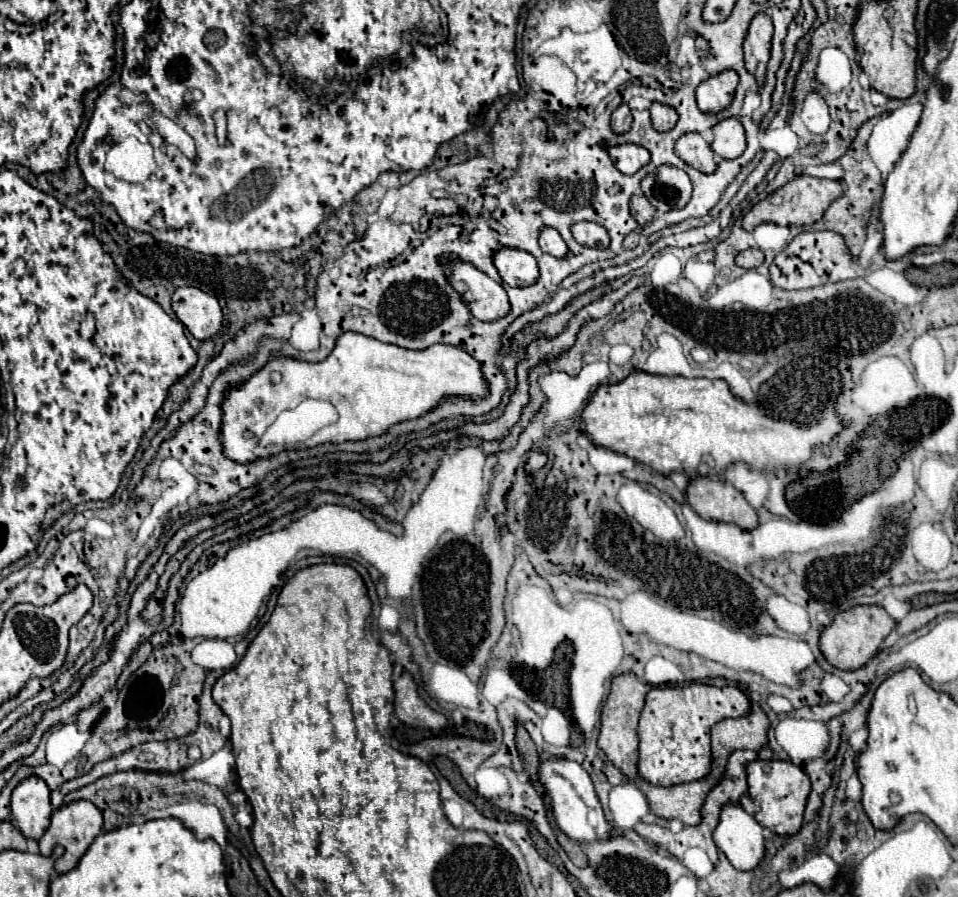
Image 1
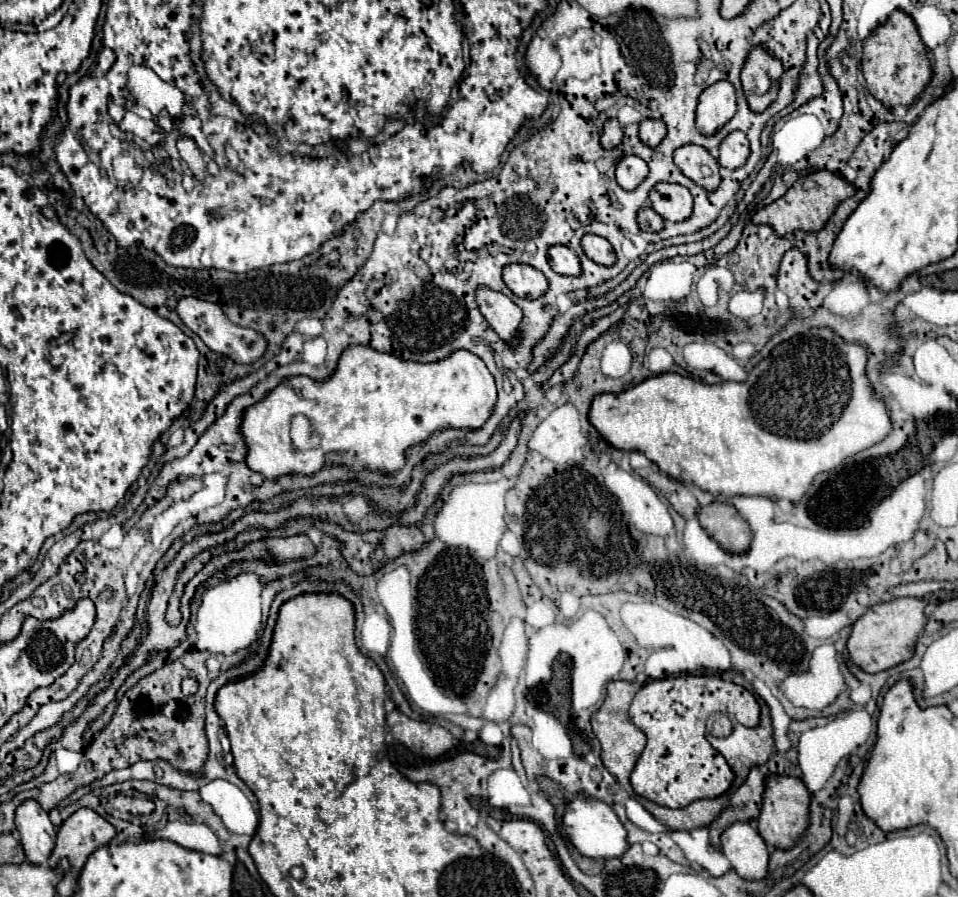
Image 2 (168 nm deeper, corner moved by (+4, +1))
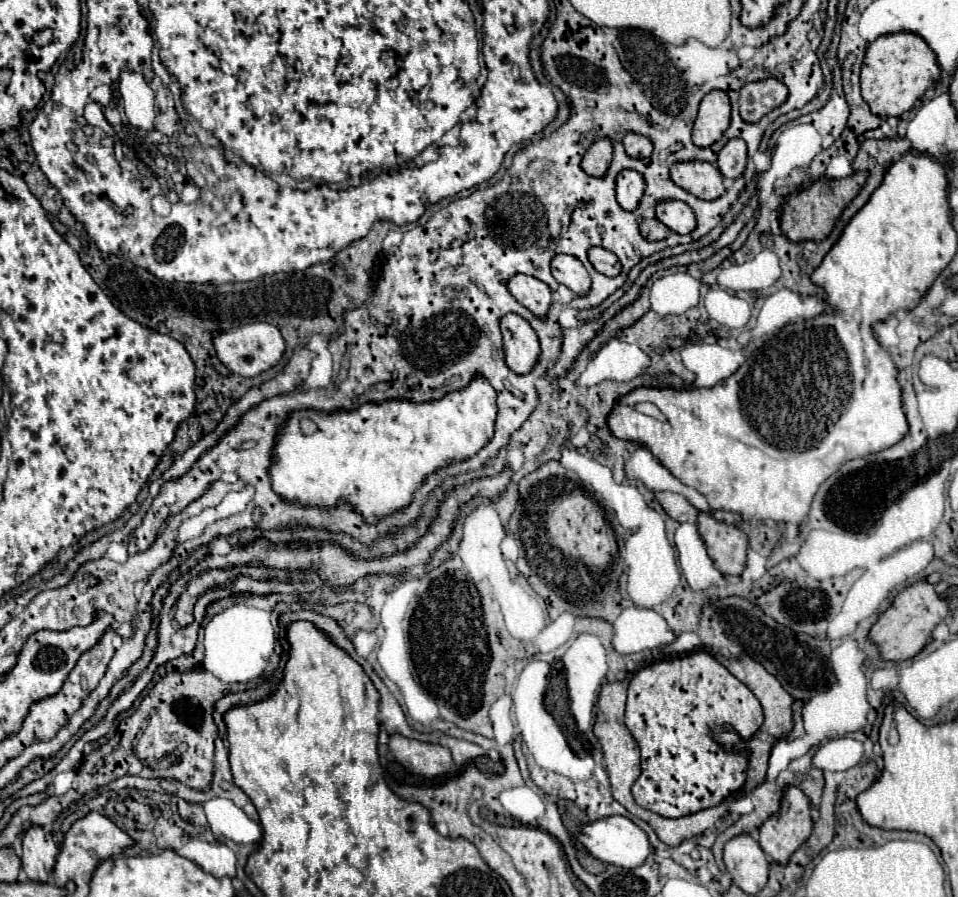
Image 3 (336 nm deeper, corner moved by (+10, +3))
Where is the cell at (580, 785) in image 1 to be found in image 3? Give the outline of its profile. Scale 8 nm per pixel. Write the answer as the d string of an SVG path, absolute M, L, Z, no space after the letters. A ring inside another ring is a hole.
M611 815L605 819L597 819L585 825L579 825L577 841L599 861L619 865L619 867L639 867L643 865L643 859L651 853L651 845L647 839L647 833L637 827L631 819L621 817L621 815Z

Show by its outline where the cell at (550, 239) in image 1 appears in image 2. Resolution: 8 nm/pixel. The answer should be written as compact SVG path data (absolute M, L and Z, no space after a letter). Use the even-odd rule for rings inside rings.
M555 245L549 249L549 265L555 273L565 275L565 277L581 275L581 263L579 263L577 253L573 253L573 249L563 247L563 245Z

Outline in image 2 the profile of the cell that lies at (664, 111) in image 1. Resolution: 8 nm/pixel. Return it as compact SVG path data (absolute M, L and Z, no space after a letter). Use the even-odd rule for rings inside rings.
M643 119L639 125L639 139L647 145L647 147L657 147L663 137L667 135L667 127L663 121L657 119Z

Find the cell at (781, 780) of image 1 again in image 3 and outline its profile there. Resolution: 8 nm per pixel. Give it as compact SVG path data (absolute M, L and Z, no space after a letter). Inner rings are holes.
M787 785L781 797L781 809L759 827L759 845L771 861L787 863L789 855L811 835L809 799L795 785Z

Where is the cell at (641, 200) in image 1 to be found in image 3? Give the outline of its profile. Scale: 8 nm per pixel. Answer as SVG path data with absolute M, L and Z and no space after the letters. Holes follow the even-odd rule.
M643 219L641 221L641 235L647 239L647 241L659 241L659 239L665 239L667 237L667 227L663 227L663 223L659 223L659 219Z

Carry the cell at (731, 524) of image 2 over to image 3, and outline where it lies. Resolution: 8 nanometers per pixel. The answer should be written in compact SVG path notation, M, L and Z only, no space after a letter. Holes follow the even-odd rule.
M701 513L697 519L699 533L707 545L707 553L721 573L739 575L747 557L747 535L725 521L717 521L709 513Z

